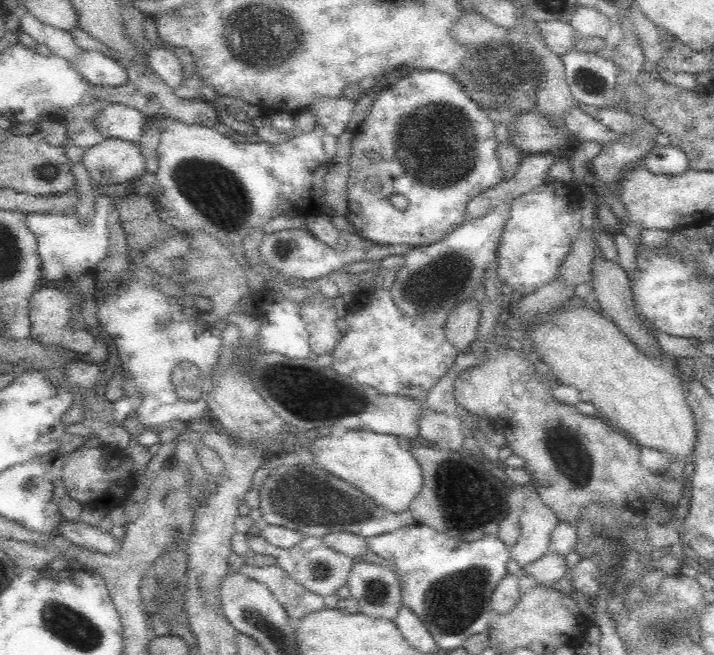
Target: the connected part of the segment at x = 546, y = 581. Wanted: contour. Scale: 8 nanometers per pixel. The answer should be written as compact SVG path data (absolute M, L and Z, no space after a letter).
M548 552L544 558L538 558L534 564L530 564L528 568L522 568L518 574L536 580L538 586L552 588L556 582L560 582L562 578L566 578L568 572L570 570L568 570L566 558L562 558L560 554Z

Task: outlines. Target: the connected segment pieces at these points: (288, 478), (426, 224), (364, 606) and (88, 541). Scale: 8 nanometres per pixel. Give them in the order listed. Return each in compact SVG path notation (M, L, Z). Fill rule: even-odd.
M286 462L284 466L272 468L270 476L266 478L266 482L262 484L262 490L260 490L260 510L262 510L262 518L268 522L268 526L282 526L286 530L298 532L302 536L302 540L304 538L326 538L332 532L352 532L364 540L370 540L370 538L376 538L382 534L396 532L398 528L406 528L410 524L416 524L416 520L412 518L410 512L394 514L394 512L380 508L378 504L374 504L374 500L370 500L370 496L366 492L340 480L338 476L332 476L316 462L314 464Z
M412 70L406 78L400 78L396 84L380 92L370 114L354 130L350 144L352 172L346 182L348 222L352 224L354 234L360 234L372 244L406 244L420 248L440 242L466 222L464 212L468 208L468 200L486 188L508 180L508 174L500 166L496 154L500 142L494 134L494 122L466 96L464 88L452 76L434 70ZM392 194L404 194L408 198L408 206L404 210L396 210L390 204Z
M370 562L354 564L346 586L362 614L382 620L396 620L402 602L402 586L392 568L382 568Z
M62 520L62 524L56 530L60 530L60 536L64 540L68 540L70 544L86 548L86 550L96 552L96 554L106 554L106 556L118 554L122 544L124 544L124 540L116 540L108 532L104 532L100 528L94 528L94 526L88 526L84 522Z

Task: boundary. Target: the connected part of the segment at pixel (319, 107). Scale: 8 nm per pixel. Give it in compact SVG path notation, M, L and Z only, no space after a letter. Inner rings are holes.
M342 96L342 98L322 98L308 110L316 116L318 120L316 124L320 124L326 130L326 134L340 138L348 130L348 124L352 122L354 108L356 102Z

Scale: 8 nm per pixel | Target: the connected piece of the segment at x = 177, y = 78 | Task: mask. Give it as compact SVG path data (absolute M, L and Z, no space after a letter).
M162 44L158 46L148 46L148 66L152 68L154 74L162 78L162 82L170 88L176 90L182 84L182 64L178 56L172 52L172 48L166 48Z

